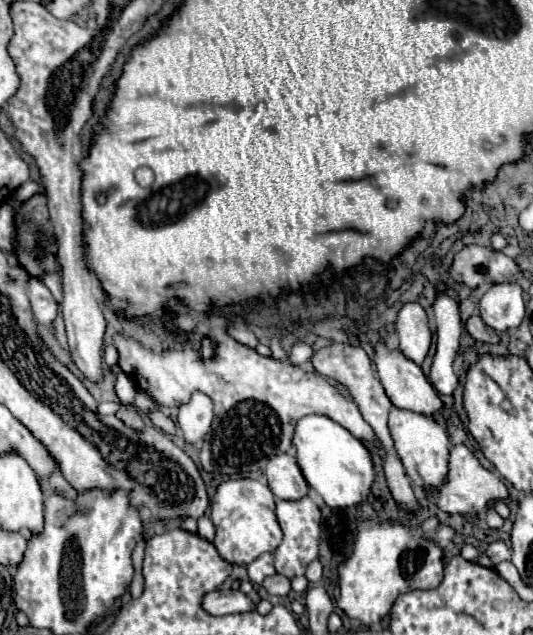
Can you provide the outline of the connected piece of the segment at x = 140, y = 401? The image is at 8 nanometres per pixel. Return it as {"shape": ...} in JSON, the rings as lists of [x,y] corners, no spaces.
{"shape":[[[138,390],[138,394],[136,394],[136,402],[134,402],[134,406],[136,406],[140,412],[148,412],[148,410],[156,408],[154,400],[152,400],[148,394],[142,394],[140,390]]]}

